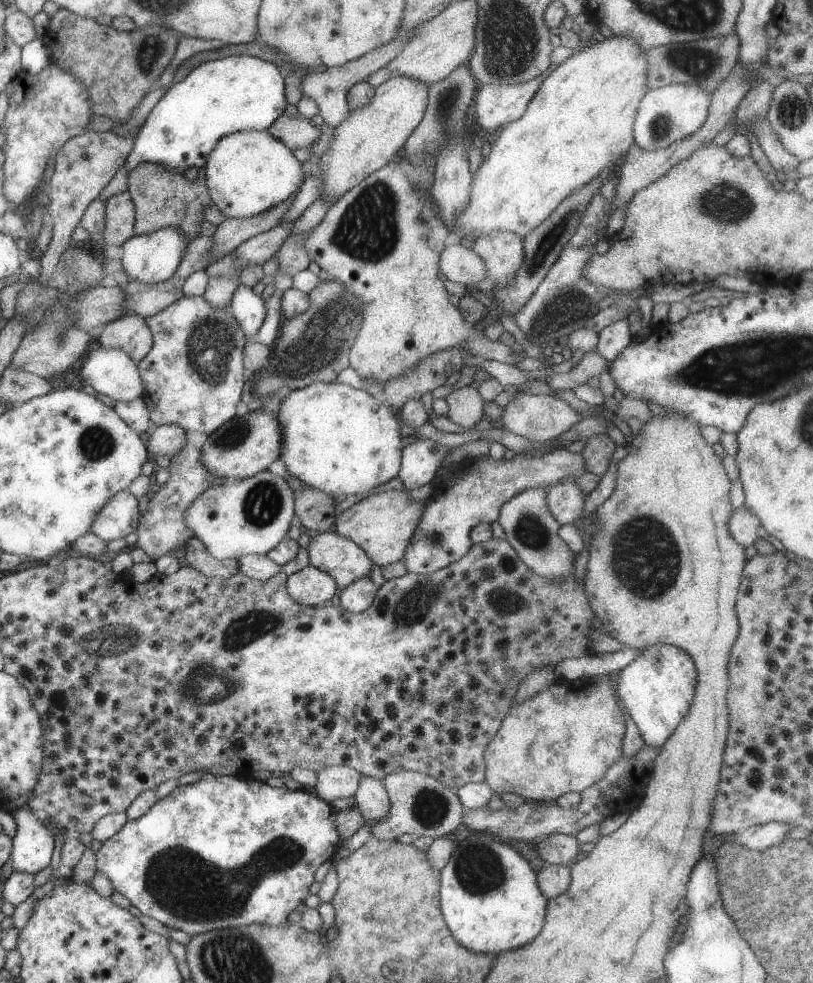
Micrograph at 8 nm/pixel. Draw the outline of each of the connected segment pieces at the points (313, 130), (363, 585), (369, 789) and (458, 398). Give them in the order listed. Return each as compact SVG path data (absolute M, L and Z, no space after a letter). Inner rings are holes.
M280 115L268 128L272 136L286 143L290 150L310 146L320 135L320 127L305 116Z
M362 576L354 582L350 582L344 590L340 592L338 604L346 612L358 614L364 612L366 608L370 608L370 604L374 602L378 586L369 576Z
M362 775L354 797L357 807L366 821L379 821L388 816L390 797L381 780Z
M476 384L454 390L445 399L449 406L447 417L462 428L472 428L484 418L486 401L480 396Z

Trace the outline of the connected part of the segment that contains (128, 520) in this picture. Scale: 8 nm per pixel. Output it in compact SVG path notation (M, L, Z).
M128 489L114 494L96 514L89 532L104 542L112 542L135 532L139 523L138 500Z

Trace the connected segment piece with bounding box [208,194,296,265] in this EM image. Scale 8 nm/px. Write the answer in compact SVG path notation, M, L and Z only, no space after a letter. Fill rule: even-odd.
M296 194L292 198L280 202L274 208L258 214L258 216L242 219L227 218L219 224L212 236L212 248L210 248L208 265L218 262L226 254L232 254L242 241L248 240L278 225L282 218L284 218L284 214L288 212L288 208L292 206L295 196Z

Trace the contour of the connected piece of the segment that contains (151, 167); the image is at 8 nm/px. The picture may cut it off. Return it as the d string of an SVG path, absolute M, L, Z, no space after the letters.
M152 162L138 164L128 176L128 189L135 204L134 235L174 226L176 230L182 230L188 240L199 237L200 226L205 220L204 210L211 205L208 186L203 176L189 180L180 170L164 170L162 166Z

